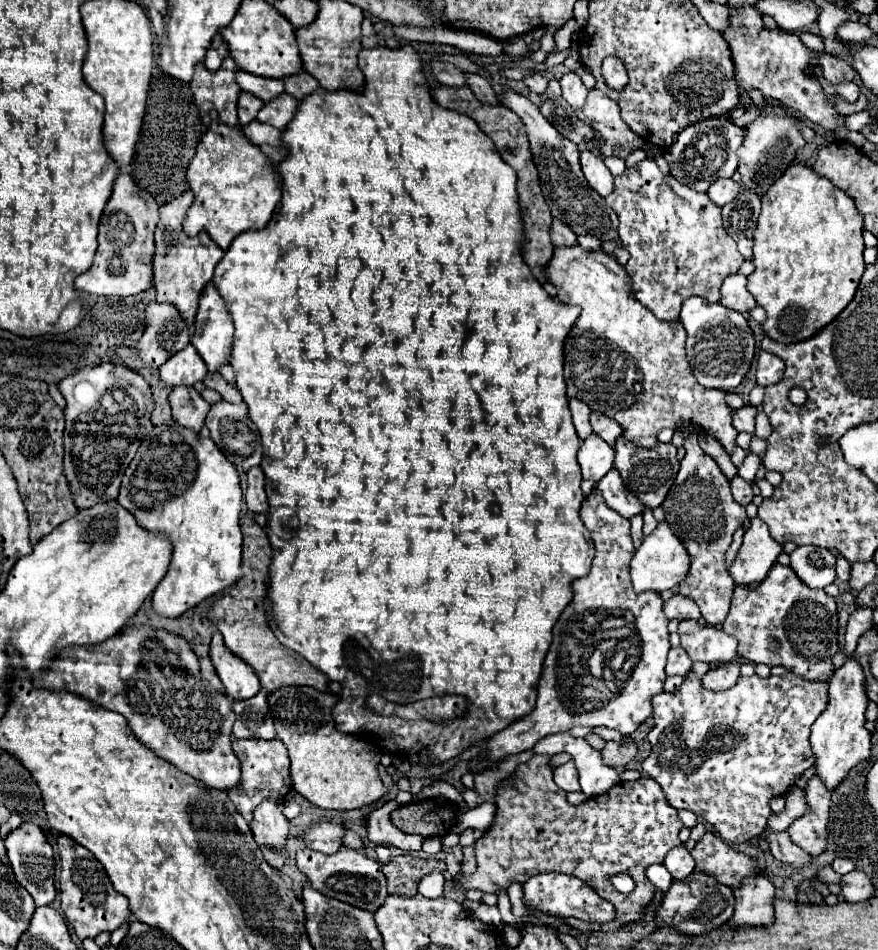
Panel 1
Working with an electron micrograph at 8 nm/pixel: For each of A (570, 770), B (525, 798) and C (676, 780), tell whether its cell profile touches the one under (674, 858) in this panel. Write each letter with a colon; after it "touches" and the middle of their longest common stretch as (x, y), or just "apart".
A: apart
B: touches (669, 850)
C: apart

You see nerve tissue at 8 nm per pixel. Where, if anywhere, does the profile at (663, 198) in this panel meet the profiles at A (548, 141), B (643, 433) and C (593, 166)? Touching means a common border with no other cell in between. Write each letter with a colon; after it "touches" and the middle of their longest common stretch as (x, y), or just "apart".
A: touches (617, 217)
B: touches (642, 303)
C: touches (613, 187)

